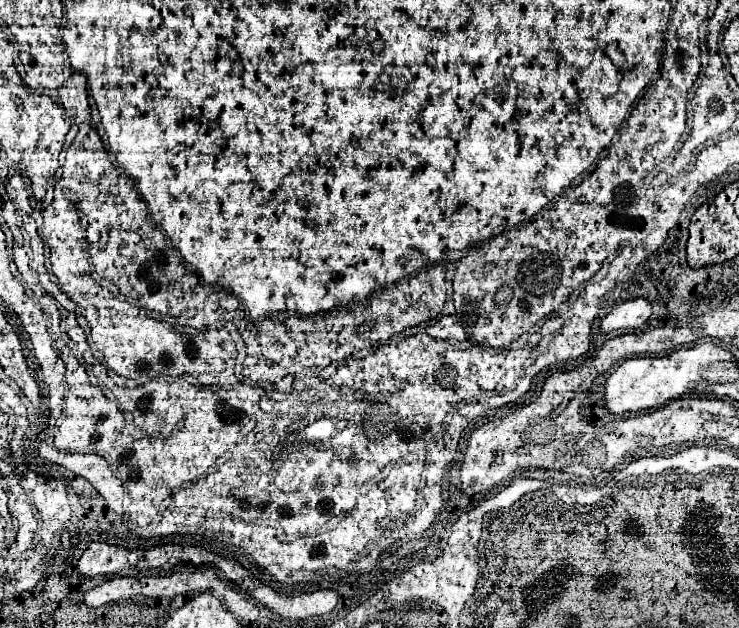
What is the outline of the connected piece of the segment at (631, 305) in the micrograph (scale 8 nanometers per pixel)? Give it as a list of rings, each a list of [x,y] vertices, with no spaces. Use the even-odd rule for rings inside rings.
[[[644,297],[624,301],[616,305],[602,321],[600,327],[604,331],[616,331],[616,329],[632,329],[632,327],[642,327],[648,317],[652,315],[652,307]]]

